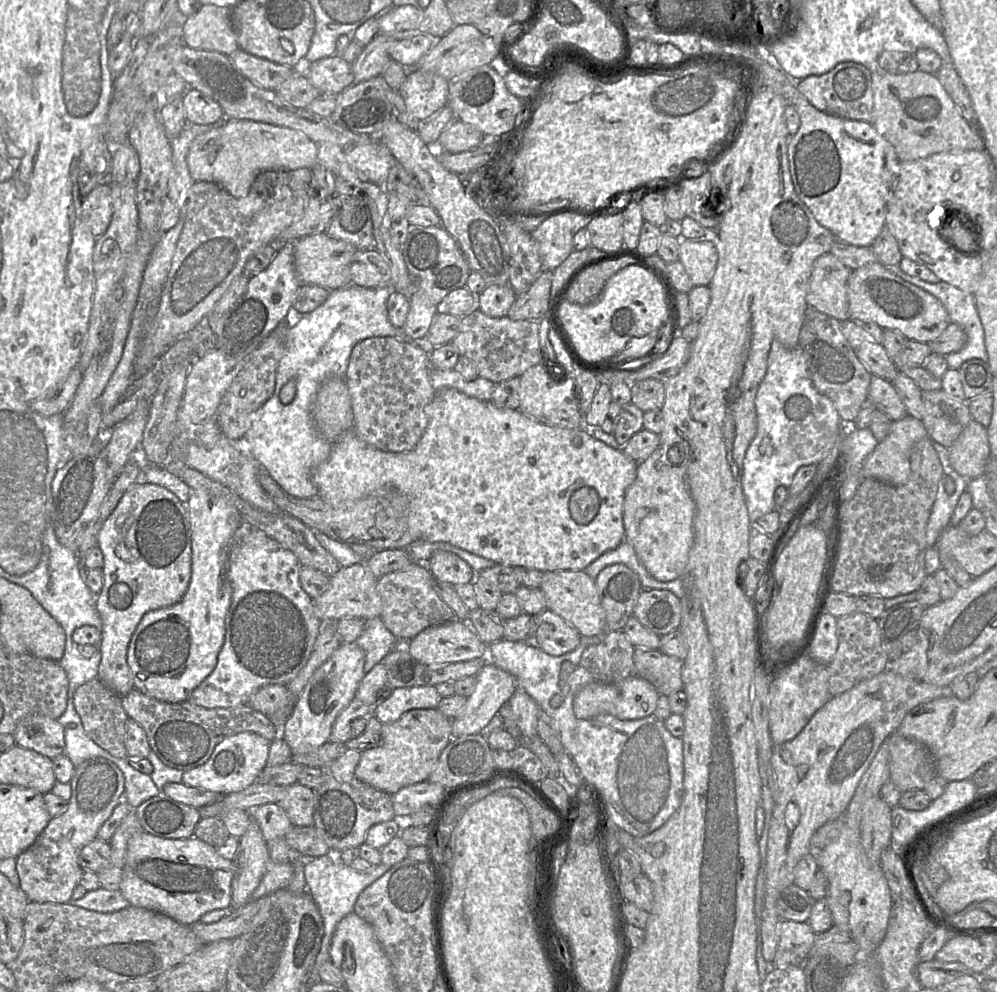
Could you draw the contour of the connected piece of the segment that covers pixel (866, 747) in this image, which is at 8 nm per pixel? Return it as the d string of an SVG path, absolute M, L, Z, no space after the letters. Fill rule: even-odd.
M886 669L872 678L859 682L850 690L831 697L795 738L780 745L773 745L770 765L777 786L776 799L769 827L766 856L755 885L755 915L761 938L762 956L767 963L772 963L778 946L777 925L780 918L776 910L777 897L783 888L793 883L798 862L811 852L810 840L815 831L843 815L881 744L896 733L909 711L918 705L951 696L955 695L949 686L939 687Z

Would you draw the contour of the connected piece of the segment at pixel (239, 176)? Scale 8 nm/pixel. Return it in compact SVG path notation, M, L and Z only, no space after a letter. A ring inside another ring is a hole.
M228 119L224 124L197 136L188 151L187 162L194 181L215 182L235 198L248 195L256 176L267 170L311 169L318 161L318 145L303 133L254 120Z

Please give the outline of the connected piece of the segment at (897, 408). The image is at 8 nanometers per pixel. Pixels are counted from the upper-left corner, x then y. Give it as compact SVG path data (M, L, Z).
M872 375L868 389L868 400L875 409L886 414L892 421L901 420L907 416L906 408L894 385L881 377Z

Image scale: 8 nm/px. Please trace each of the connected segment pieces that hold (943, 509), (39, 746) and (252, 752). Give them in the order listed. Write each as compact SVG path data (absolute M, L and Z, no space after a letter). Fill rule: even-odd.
M934 440L931 442L938 455L943 474L938 483L936 499L927 524L926 540L928 548L935 545L941 532L950 524L950 519L956 509L957 503L962 493L966 490L967 484L970 482L968 478L958 474L951 466L948 448ZM947 477L951 478L955 484L955 490L952 494L948 494L945 490Z
M45 715L24 718L12 734L16 745L38 752L49 759L65 754L65 727Z
M253 732L226 737L214 748L210 758L203 765L183 773L183 784L223 795L240 792L257 781L266 766L271 743Z

